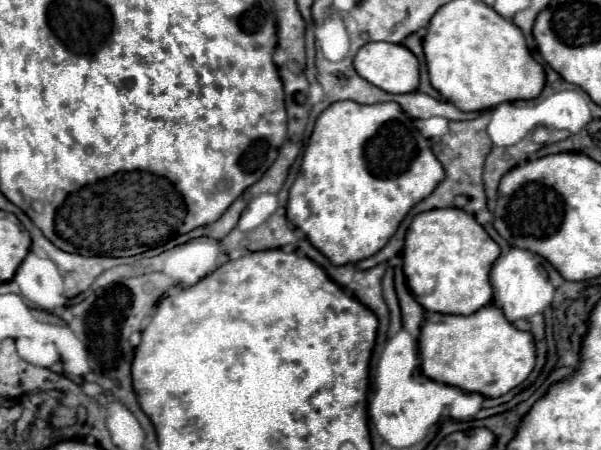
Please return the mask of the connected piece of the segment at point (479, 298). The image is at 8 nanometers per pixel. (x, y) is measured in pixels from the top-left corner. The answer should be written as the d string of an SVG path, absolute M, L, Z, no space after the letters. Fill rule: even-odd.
M439 208L413 218L403 248L403 272L413 298L429 312L473 314L491 302L489 270L501 254L477 220L459 208Z

